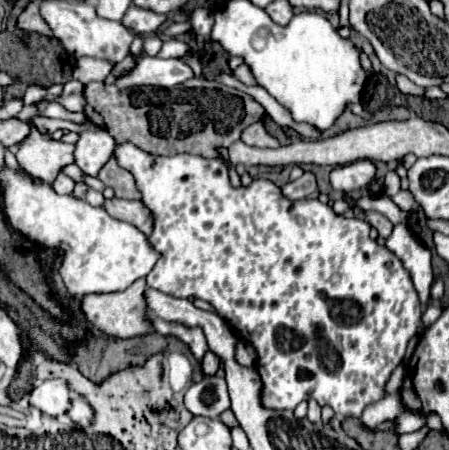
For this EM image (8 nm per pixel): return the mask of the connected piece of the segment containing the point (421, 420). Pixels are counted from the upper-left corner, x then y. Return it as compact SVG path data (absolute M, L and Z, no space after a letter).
M406 410L404 414L396 416L392 420L392 424L394 424L394 432L396 434L410 434L410 432L416 432L416 430L424 428L426 426L426 418L422 414Z

